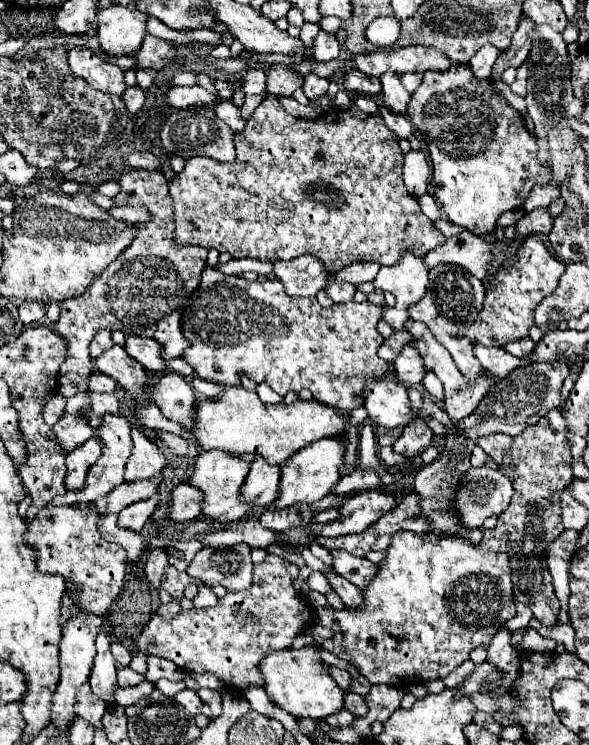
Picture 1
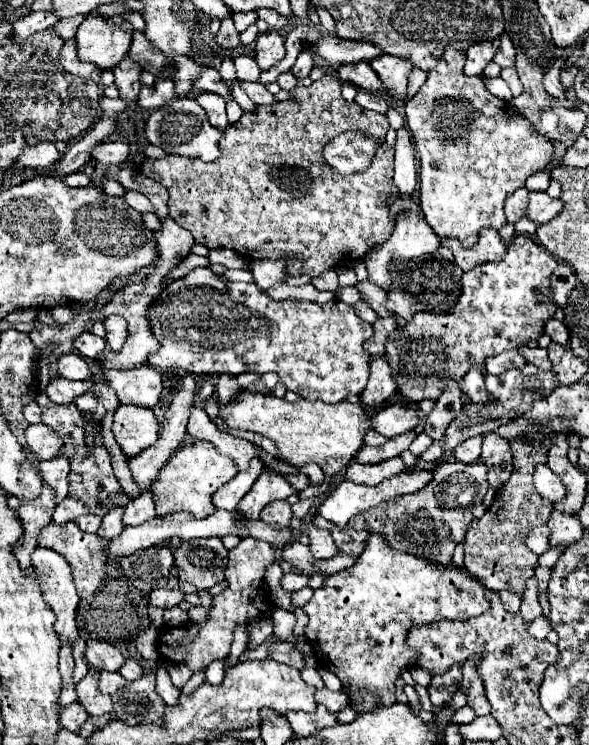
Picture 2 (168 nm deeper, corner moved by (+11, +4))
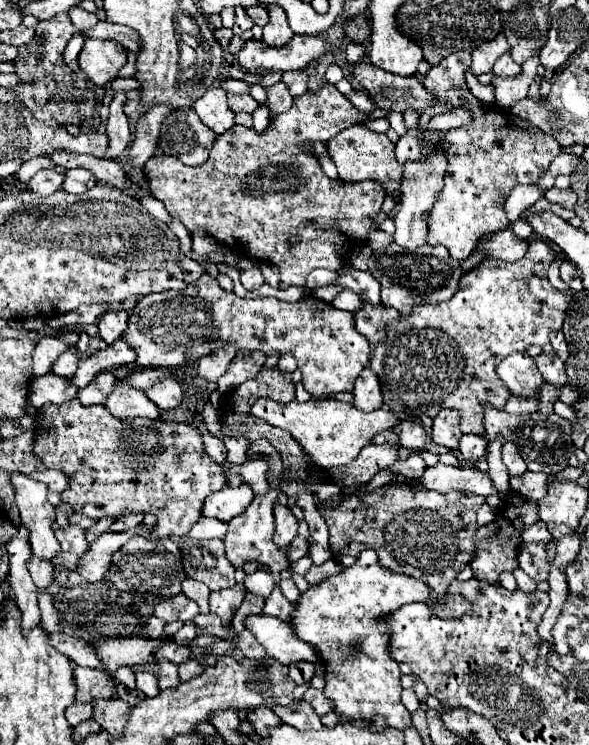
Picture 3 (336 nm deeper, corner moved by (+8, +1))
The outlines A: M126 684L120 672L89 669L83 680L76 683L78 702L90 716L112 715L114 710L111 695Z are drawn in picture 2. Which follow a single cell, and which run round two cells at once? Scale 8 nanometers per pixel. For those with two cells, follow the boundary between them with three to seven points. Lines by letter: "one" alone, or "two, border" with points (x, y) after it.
A: two, border (98, 671), (97, 689), (104, 694), (110, 695)

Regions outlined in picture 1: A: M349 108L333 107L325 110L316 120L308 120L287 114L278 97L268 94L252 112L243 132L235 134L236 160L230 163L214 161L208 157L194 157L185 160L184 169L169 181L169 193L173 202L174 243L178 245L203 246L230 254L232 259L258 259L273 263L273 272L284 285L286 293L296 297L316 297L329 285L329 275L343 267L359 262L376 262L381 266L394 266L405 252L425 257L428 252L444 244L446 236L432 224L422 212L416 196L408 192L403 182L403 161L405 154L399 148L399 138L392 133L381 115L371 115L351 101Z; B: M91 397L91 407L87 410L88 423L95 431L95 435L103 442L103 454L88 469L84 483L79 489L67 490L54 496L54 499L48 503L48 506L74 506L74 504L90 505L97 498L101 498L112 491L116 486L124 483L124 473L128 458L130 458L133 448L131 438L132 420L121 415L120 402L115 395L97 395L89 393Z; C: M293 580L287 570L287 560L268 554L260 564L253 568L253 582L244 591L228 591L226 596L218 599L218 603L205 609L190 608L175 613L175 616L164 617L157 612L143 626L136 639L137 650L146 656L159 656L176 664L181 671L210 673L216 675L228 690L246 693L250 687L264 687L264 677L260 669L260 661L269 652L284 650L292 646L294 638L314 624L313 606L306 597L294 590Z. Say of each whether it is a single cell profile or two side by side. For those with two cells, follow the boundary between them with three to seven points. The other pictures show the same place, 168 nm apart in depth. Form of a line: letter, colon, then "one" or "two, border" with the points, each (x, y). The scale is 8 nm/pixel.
A: two, border (273, 263), (277, 259), (289, 260), (310, 254), (315, 255), (324, 264), (329, 274)
B: two, border (120, 415), (106, 414), (102, 418), (99, 428), (95, 431)
C: one

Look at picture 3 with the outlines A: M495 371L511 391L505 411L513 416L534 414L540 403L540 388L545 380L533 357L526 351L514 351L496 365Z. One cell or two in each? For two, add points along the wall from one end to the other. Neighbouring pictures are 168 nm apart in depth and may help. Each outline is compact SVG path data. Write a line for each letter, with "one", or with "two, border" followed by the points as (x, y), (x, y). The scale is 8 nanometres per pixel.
A: two, border (539, 391), (531, 397), (511, 394)

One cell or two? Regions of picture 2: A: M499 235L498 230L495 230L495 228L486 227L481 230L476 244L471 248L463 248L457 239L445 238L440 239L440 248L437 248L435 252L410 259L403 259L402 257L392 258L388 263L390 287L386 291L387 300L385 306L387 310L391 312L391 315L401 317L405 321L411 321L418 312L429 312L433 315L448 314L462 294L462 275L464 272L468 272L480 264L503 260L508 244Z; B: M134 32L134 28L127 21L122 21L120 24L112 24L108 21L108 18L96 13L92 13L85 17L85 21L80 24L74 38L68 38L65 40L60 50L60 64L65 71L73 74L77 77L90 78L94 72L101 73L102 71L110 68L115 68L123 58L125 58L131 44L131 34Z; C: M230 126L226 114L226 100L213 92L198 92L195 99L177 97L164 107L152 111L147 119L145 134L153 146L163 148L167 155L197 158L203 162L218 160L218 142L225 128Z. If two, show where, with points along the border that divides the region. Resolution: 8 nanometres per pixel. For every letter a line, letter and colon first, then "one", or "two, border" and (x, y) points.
A: two, border (440, 246), (445, 246), (451, 251), (456, 263), (464, 271)
B: two, border (75, 37), (76, 56), (82, 61), (90, 62), (102, 70)
C: two, border (195, 99), (196, 103), (205, 112), (206, 119), (214, 127), (222, 131)

